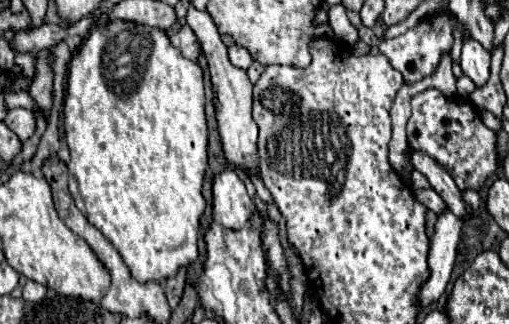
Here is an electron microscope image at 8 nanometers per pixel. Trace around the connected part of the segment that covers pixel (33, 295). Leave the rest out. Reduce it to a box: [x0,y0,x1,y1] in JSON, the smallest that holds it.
[23,280,47,302]

